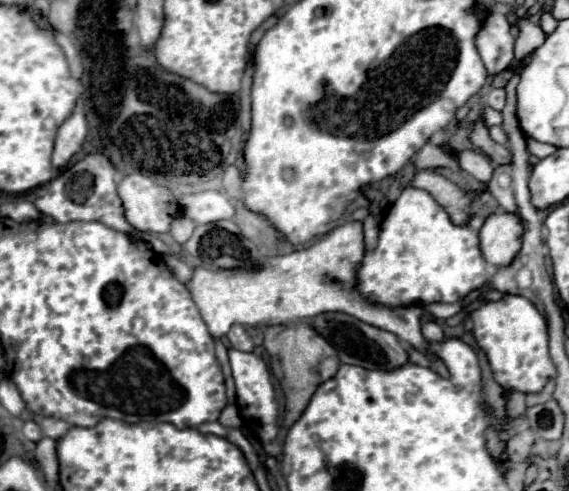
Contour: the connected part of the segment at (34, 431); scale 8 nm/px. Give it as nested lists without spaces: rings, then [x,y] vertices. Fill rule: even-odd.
[[[27,421],[27,423],[25,423],[25,427],[23,427],[23,433],[25,433],[25,437],[27,437],[29,441],[35,441],[35,443],[43,437],[41,427],[39,427],[35,421]]]

